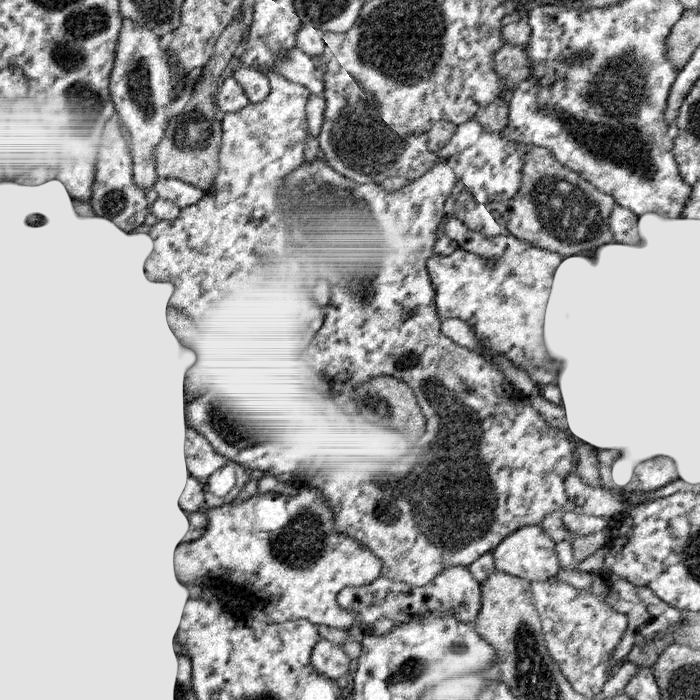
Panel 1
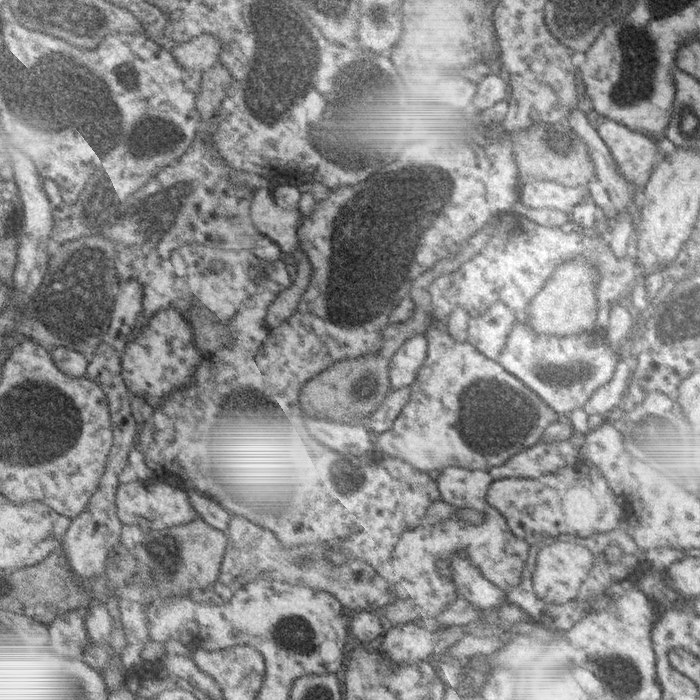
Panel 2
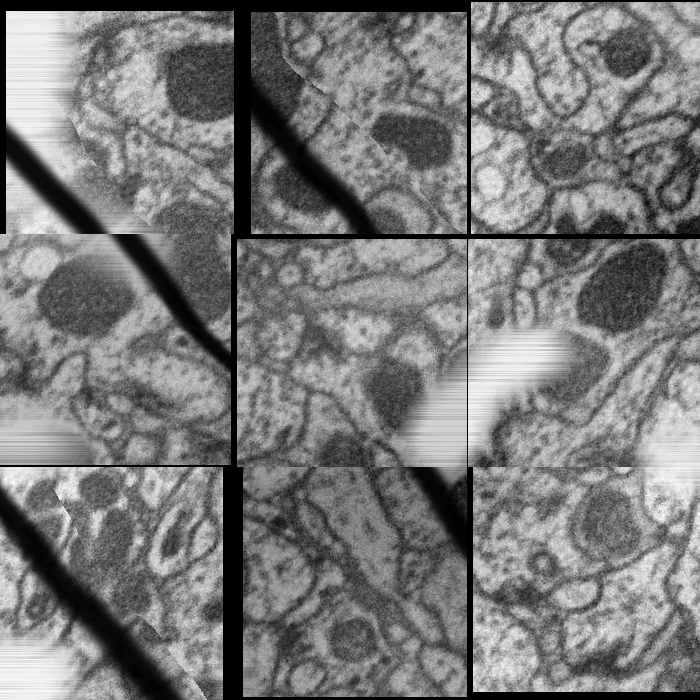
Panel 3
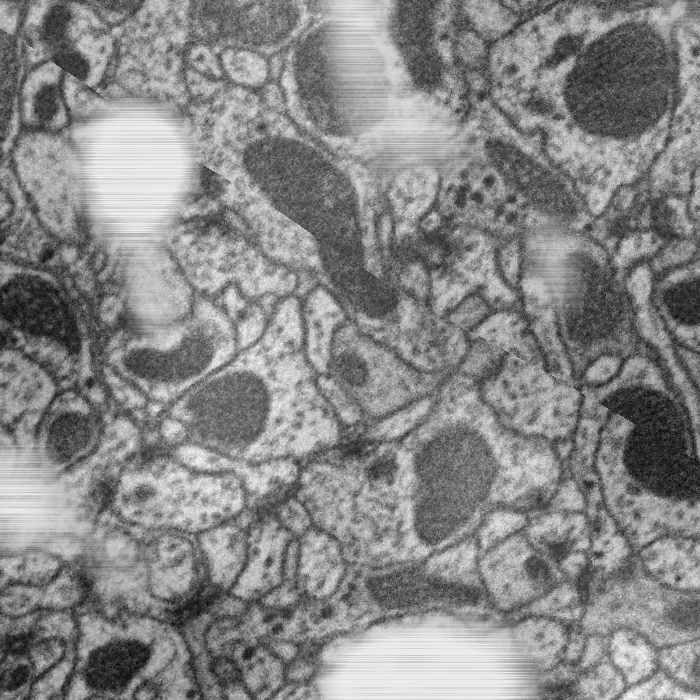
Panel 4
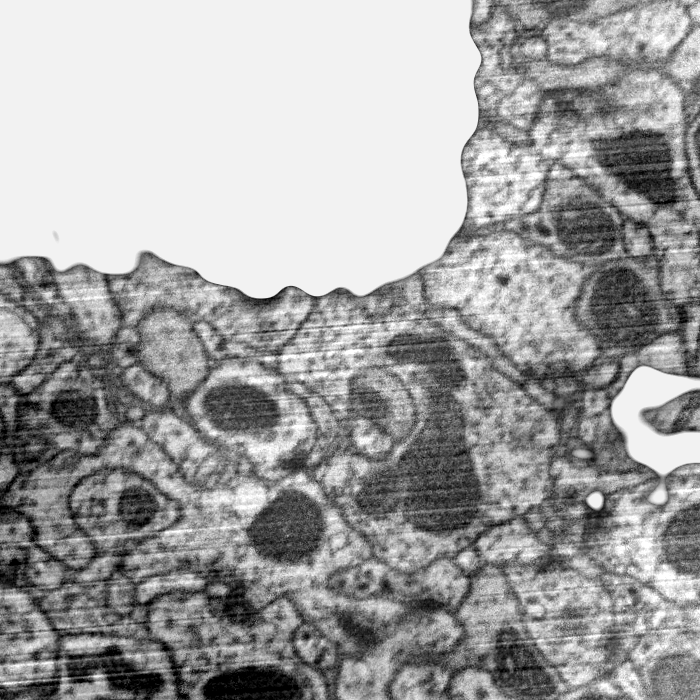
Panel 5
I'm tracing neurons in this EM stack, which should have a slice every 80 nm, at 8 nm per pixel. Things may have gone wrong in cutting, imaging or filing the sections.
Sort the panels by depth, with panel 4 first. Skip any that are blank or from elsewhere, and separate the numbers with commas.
4, 2, 1, 5, 3

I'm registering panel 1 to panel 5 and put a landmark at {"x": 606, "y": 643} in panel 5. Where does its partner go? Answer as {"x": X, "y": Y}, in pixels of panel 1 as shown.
{"x": 620, "y": 657}

